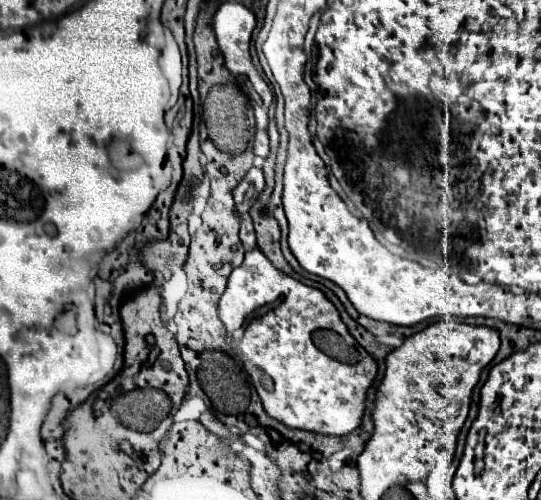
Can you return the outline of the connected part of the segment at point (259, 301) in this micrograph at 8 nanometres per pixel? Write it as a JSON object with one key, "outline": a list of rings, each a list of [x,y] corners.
{"outline":[[[253,166],[233,190],[237,210],[243,218],[239,238],[247,250],[243,264],[231,272],[227,290],[219,302],[227,340],[235,354],[241,356],[243,368],[251,376],[271,418],[289,428],[325,436],[351,434],[361,424],[367,390],[377,376],[377,362],[349,334],[337,308],[321,290],[279,272],[257,250],[253,222],[247,212],[263,188],[263,170]]]}

